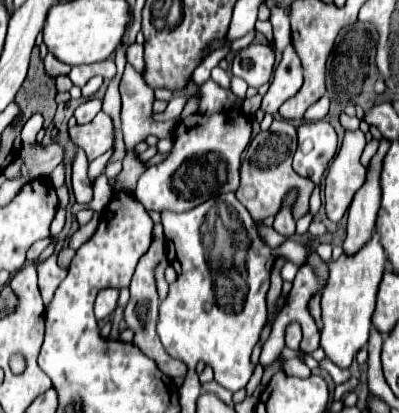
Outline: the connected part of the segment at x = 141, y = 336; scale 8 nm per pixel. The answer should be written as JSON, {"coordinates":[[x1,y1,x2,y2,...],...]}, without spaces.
{"coordinates":[[154,240,148,248,148,252,140,258,138,266,136,266,136,272,132,276,132,282,130,282,130,302,124,310,124,320,126,320,126,326,134,332,134,338,132,342,152,360,156,360,158,368,168,374,168,376,186,376,186,366,182,362,176,362,174,358,170,358,160,342,158,334,156,334,156,320,158,320,158,292,156,292,156,282,154,282,154,274,152,270,156,268,156,264,166,258,166,246,164,246,164,240]]}

